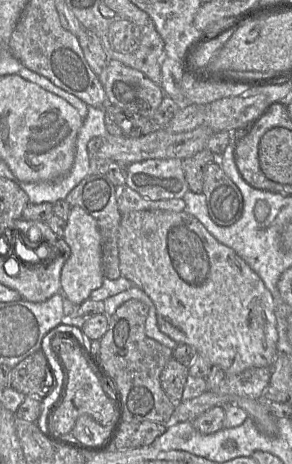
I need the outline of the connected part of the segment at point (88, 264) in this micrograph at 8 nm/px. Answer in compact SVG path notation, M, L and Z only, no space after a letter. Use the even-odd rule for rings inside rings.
M79 206L70 208L63 239L69 245L71 254L61 270L61 293L76 306L90 297L92 291L103 283L101 235L95 219Z

